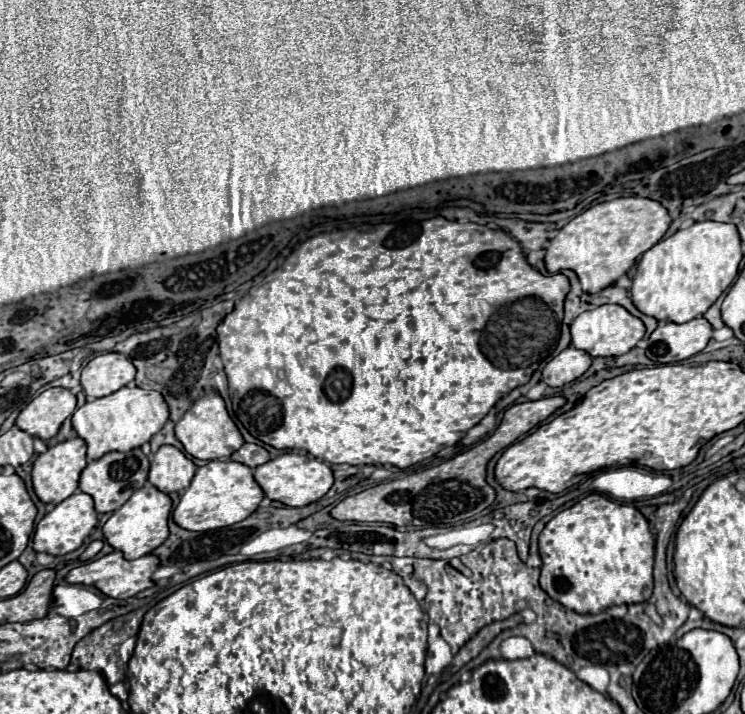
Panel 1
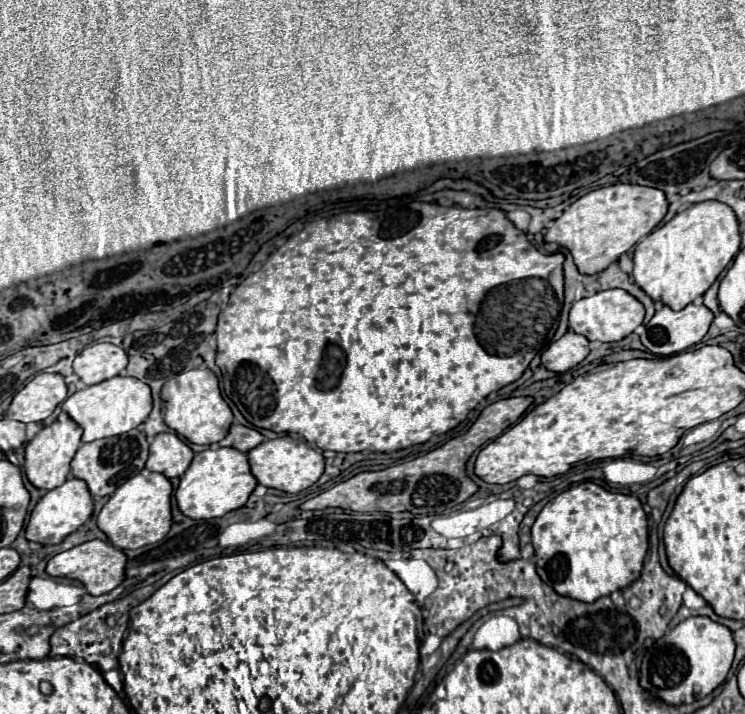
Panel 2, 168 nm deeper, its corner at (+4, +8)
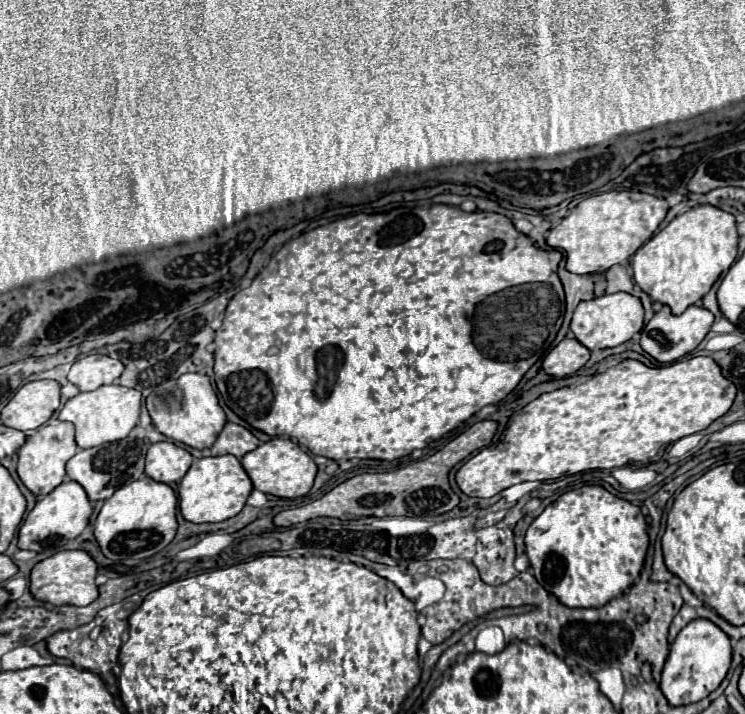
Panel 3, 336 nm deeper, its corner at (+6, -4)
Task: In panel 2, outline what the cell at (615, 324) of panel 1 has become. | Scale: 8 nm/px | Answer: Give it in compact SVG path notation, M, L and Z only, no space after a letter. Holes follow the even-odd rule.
M622 288L596 292L594 296L574 302L570 310L570 328L586 336L588 340L600 340L600 342L616 342L626 338L628 334L634 332L636 326L642 324L642 320L644 320L642 304Z

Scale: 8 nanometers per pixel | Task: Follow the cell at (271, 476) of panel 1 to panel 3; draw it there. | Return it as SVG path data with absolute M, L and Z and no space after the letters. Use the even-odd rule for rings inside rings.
M272 438L266 444L258 446L256 450L248 452L242 458L242 466L244 466L246 474L250 476L256 490L278 496L278 498L288 498L288 500L306 496L316 478L316 464L314 464L312 456L306 454L296 442L292 442L288 438Z

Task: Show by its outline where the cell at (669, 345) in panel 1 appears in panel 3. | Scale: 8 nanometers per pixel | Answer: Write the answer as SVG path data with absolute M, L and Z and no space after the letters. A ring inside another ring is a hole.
M662 306L654 318L642 328L642 338L640 338L640 346L644 352L648 352L656 362L660 364L672 364L680 358L684 358L686 354L690 354L710 332L710 326L714 322L712 312L708 312L706 308L700 306L690 306L684 314L674 316L670 314L668 306Z

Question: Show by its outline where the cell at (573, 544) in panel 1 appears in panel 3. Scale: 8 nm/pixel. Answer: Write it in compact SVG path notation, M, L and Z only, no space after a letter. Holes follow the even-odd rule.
M582 486L562 494L526 532L532 574L568 608L596 608L620 596L640 576L646 550L648 532L640 508L602 486Z

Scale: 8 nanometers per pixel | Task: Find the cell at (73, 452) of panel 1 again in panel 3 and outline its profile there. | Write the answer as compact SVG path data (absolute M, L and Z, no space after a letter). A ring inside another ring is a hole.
M52 422L38 428L32 436L26 438L26 444L18 450L18 476L22 484L34 496L46 496L66 478L66 462L78 452L74 440L74 426L68 422Z

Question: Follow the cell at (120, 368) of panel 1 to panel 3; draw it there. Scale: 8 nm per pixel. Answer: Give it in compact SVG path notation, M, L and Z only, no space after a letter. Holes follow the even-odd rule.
M88 354L72 364L68 372L68 380L76 384L80 392L90 392L104 384L114 384L120 378L122 370L124 364L120 360L102 354Z

